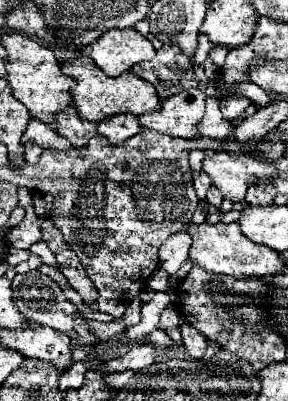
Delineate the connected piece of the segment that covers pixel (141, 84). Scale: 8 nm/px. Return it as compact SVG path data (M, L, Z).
M81 52L81 56L73 58L73 60L67 60L61 64L61 70L71 76L77 84L73 88L73 102L77 106L77 112L79 116L83 116L85 120L91 120L91 122L99 122L107 116L115 116L115 114L123 114L123 112L131 112L135 116L139 114L145 114L145 112L155 112L161 108L161 100L155 92L155 88L145 82L143 78L139 78L135 72L127 70L123 72L121 76L117 78L109 78L105 76L97 66L95 62L89 58L89 52Z

